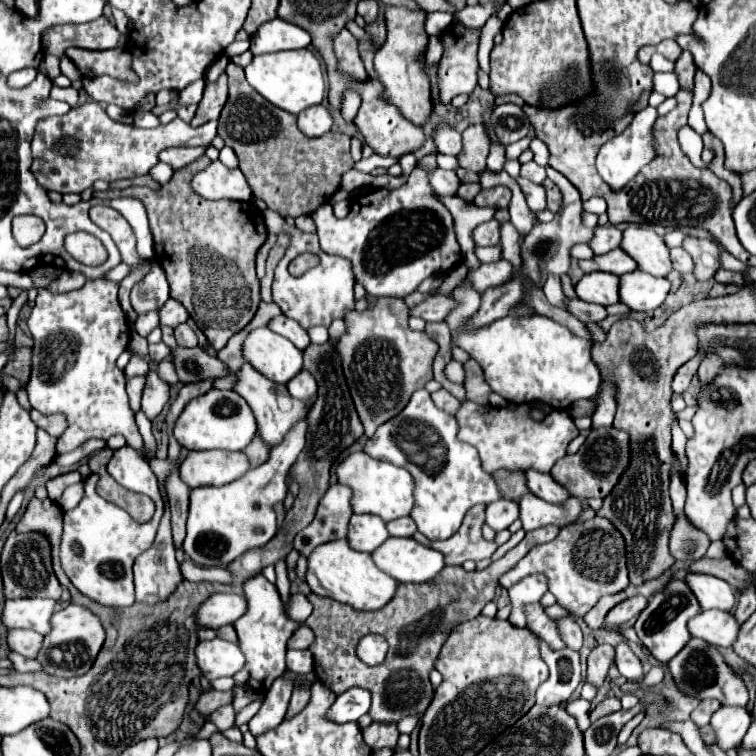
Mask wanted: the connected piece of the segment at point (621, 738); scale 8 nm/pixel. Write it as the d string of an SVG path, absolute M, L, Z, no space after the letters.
M640 712L634 720L630 720L630 722L620 730L620 734L618 734L618 746L624 746L624 744L626 744L628 736L630 736L630 734L632 734L632 730L642 722L642 718L644 718L644 712Z

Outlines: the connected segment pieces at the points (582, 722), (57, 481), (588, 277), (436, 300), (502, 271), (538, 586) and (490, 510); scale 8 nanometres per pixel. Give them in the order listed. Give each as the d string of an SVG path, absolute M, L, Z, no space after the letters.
M584 698L570 700L570 702L566 704L566 710L568 710L570 714L574 714L574 716L576 716L576 720L578 720L578 728L580 728L582 732L584 732L584 728L588 728L588 726L590 726L590 720L588 720L590 702L588 702L588 700L584 700Z
M68 472L68 474L62 474L62 476L54 478L54 480L48 480L48 482L46 482L48 496L50 496L50 499L53 501L58 500L60 496L62 496L64 488L70 486L70 484L74 484L74 482L82 482L80 472Z
M608 272L584 274L576 284L576 294L584 302L594 302L600 306L610 306L620 302L620 278Z
M432 296L424 300L424 304L418 304L410 308L412 316L420 316L426 322L444 322L446 316L458 306L458 302L452 296Z
M498 260L498 262L490 262L490 264L480 264L478 270L470 272L468 278L472 280L474 288L482 294L488 286L498 286L504 284L504 280L508 280L508 276L512 276L512 264L508 260Z
M536 574L536 576L526 576L522 578L518 584L514 584L508 594L510 594L510 604L512 604L512 614L510 614L510 622L518 628L526 626L526 612L524 606L528 604L538 604L540 598L544 596L544 592L548 590L548 584L544 580L544 576Z
M496 502L486 506L486 524L500 532L508 528L518 518L518 504L514 502Z

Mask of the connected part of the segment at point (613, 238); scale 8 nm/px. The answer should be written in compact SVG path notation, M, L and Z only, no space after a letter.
M596 226L594 228L594 238L590 240L590 248L594 250L594 254L606 254L614 248L618 248L622 242L622 230L618 230L616 226Z

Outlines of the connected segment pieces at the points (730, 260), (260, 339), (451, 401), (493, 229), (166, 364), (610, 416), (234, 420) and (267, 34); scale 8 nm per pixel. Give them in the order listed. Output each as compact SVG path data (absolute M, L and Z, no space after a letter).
M720 248L720 264L722 264L724 268L728 268L728 270L740 270L740 272L746 270L746 264L744 264L744 262L736 260L734 256L730 256L730 254L728 254L726 250L722 250L722 248Z
M258 328L248 334L244 358L278 384L288 384L302 370L302 352L270 328Z
M438 390L438 392L434 392L432 394L432 400L434 400L434 404L438 406L438 408L442 408L442 410L446 410L448 414L456 414L458 412L458 408L460 408L460 402L450 394L450 392L446 392L446 390Z
M490 220L490 222L480 224L474 230L474 242L476 242L476 246L496 246L496 244L500 244L500 222Z
M162 360L160 364L158 364L158 374L160 374L160 378L162 380L166 380L168 384L176 384L178 382L178 374L176 374L176 368L174 368L174 364L170 362L170 360Z
M604 382L602 386L602 396L600 396L600 404L596 408L596 412L592 414L592 428L602 428L602 426L610 426L614 420L614 412L616 412L616 402L612 398L612 384Z
M210 390L194 398L180 414L174 436L188 450L244 450L256 434L256 418L242 396L234 390Z
M274 18L270 22L264 22L256 34L252 36L250 52L252 54L266 54L266 52L278 52L278 50L296 50L310 46L310 34L282 18Z

